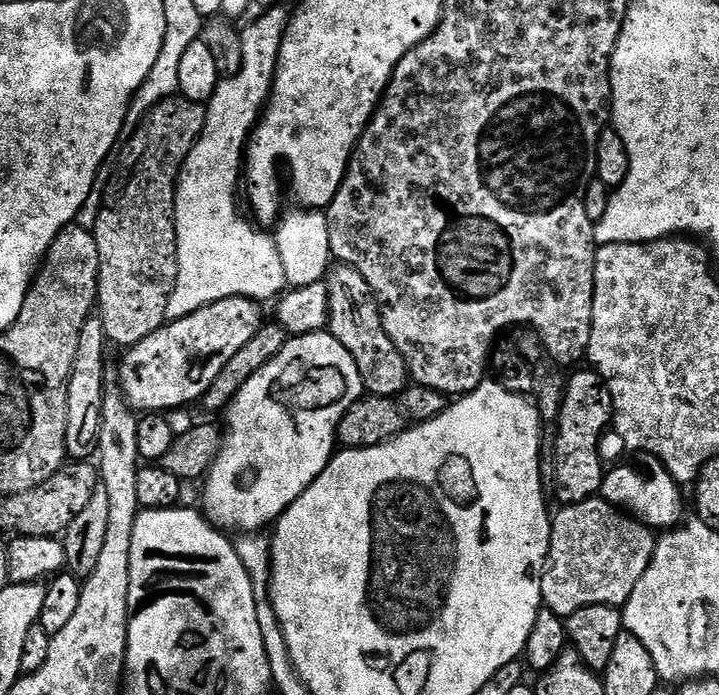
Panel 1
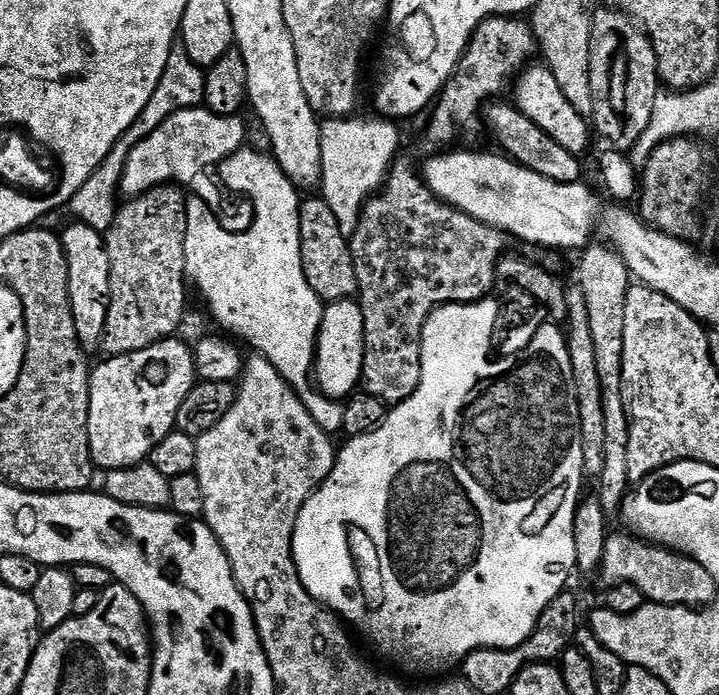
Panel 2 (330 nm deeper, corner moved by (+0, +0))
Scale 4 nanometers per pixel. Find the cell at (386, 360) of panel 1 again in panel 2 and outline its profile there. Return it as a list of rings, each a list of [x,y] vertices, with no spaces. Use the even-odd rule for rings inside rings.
[[[323,198],[316,200],[305,199],[300,205],[300,249],[302,250],[302,266],[306,274],[306,282],[310,286],[310,290],[314,290],[314,294],[320,296],[321,301],[331,302],[334,300],[347,300],[357,295],[356,287],[358,286],[358,278],[354,274],[354,262],[352,261],[352,245],[349,237],[342,234],[342,226],[338,226],[338,218],[334,218],[334,210],[330,210],[330,206]]]

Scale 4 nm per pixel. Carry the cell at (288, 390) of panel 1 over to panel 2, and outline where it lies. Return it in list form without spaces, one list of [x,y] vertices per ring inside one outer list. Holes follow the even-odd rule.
[[[352,298],[331,301],[325,307],[320,333],[316,339],[315,383],[331,400],[343,401],[361,387],[363,365],[364,323],[360,305]]]

